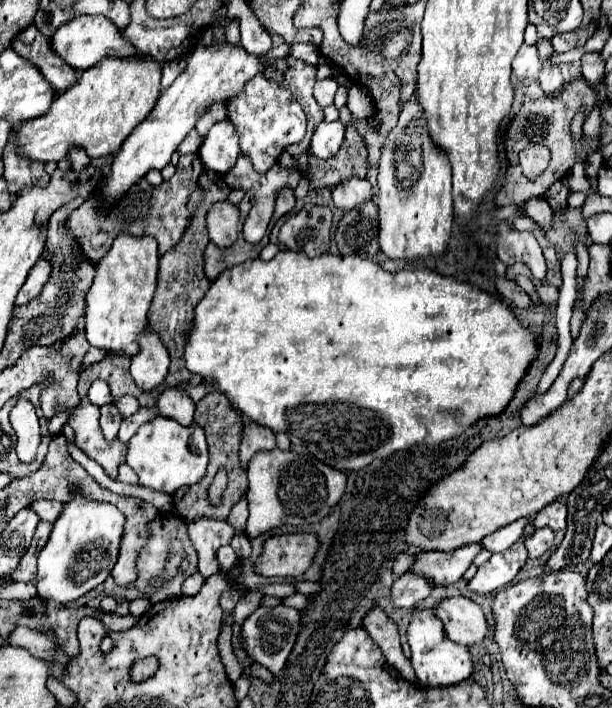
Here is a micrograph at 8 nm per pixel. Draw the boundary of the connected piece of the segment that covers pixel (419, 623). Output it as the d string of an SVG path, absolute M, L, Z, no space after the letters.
M423 609L415 611L411 623L409 623L409 645L411 645L411 663L417 673L419 683L427 687L447 687L461 683L471 677L473 673L473 661L469 655L469 649L465 645L457 645L451 639L447 639L443 631L443 623L435 619L433 609Z

